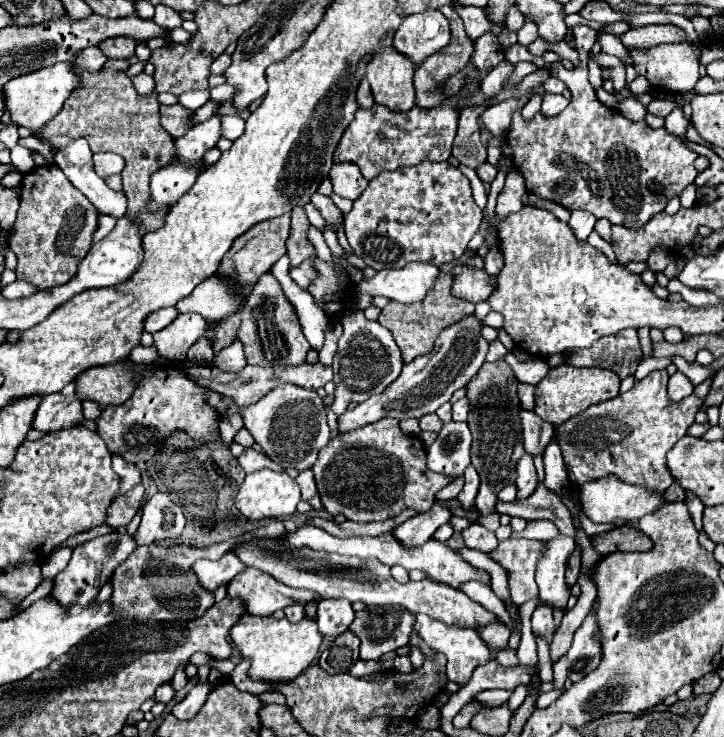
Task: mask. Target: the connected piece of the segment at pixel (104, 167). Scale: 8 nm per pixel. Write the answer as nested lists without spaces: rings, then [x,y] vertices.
[[[109,152],[93,154],[93,164],[95,164],[95,172],[101,178],[111,176],[111,174],[119,174],[125,168],[125,160],[119,154],[109,154]]]

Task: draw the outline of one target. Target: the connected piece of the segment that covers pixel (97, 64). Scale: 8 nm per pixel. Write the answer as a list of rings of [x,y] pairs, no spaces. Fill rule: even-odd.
[[[83,48],[83,50],[79,50],[77,52],[77,56],[75,56],[75,60],[73,60],[73,64],[81,70],[101,70],[103,68],[103,64],[107,62],[107,58],[101,54],[101,50],[99,48]]]

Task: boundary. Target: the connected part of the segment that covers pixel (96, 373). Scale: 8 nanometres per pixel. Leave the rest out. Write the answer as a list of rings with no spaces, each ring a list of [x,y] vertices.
[[[123,364],[89,368],[75,378],[77,398],[81,402],[93,400],[99,406],[119,406],[131,396],[131,388],[135,388],[131,384],[133,378],[123,372]]]

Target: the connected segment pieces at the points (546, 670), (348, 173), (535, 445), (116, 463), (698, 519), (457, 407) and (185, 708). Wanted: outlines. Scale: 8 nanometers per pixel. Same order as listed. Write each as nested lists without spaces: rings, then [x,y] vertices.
[[[535,636],[538,652],[539,678],[541,682],[549,682],[553,679],[553,663],[550,659],[549,645],[539,636]]]
[[[333,162],[329,170],[329,180],[333,184],[333,192],[349,200],[357,200],[369,186],[369,180],[359,172],[359,166],[353,162]]]
[[[519,410],[519,418],[521,418],[521,426],[523,426],[523,440],[525,440],[525,450],[531,456],[543,454],[545,446],[549,444],[551,436],[553,436],[553,426],[543,422],[541,418],[537,418],[537,414],[533,410]]]
[[[111,454],[112,468],[121,478],[119,495],[125,494],[141,480],[141,472],[135,464],[126,462],[121,456]]]
[[[685,492],[685,503],[689,508],[691,518],[693,520],[693,523],[695,524],[695,527],[697,528],[698,533],[701,532],[701,530],[703,529],[702,516],[705,506],[699,500],[699,498],[691,494],[691,492]]]
[[[461,398],[453,404],[453,420],[467,420],[469,414],[469,398]]]
[[[197,682],[193,686],[193,690],[179,704],[173,706],[171,714],[175,714],[179,720],[193,718],[199,712],[199,708],[205,704],[205,698],[207,698],[209,690],[211,690],[211,684],[209,682]]]

